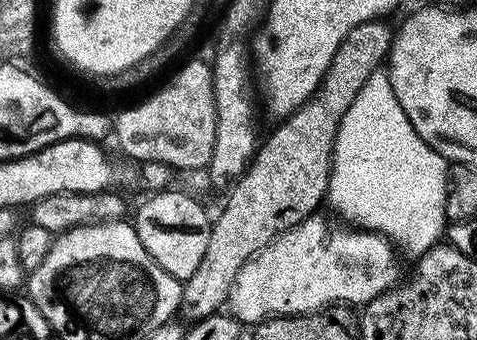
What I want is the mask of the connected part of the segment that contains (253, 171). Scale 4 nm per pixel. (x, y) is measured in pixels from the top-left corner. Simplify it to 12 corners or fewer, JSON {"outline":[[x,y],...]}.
{"outline":[[385,18],[340,41],[308,102],[261,140],[213,220],[179,314],[227,302],[246,260],[319,210]]}

